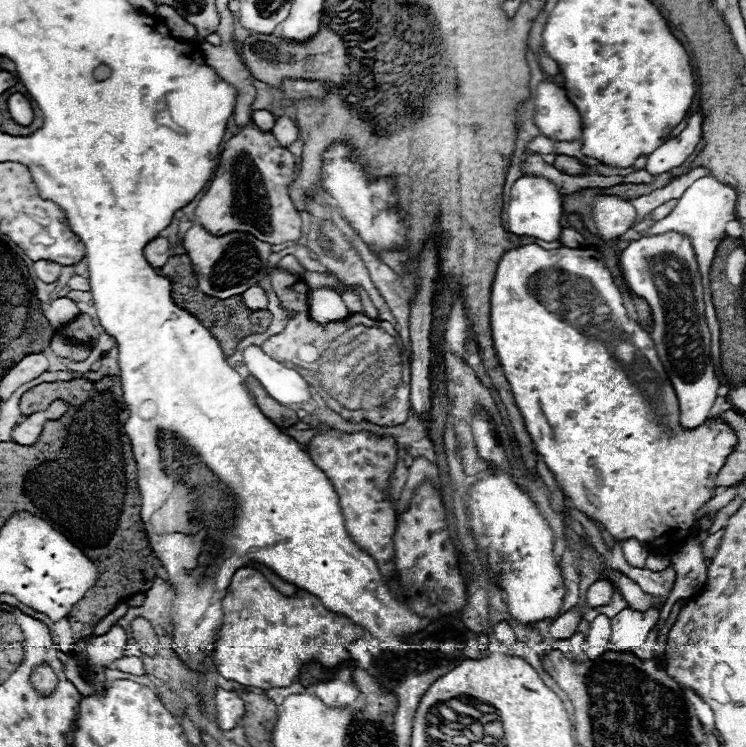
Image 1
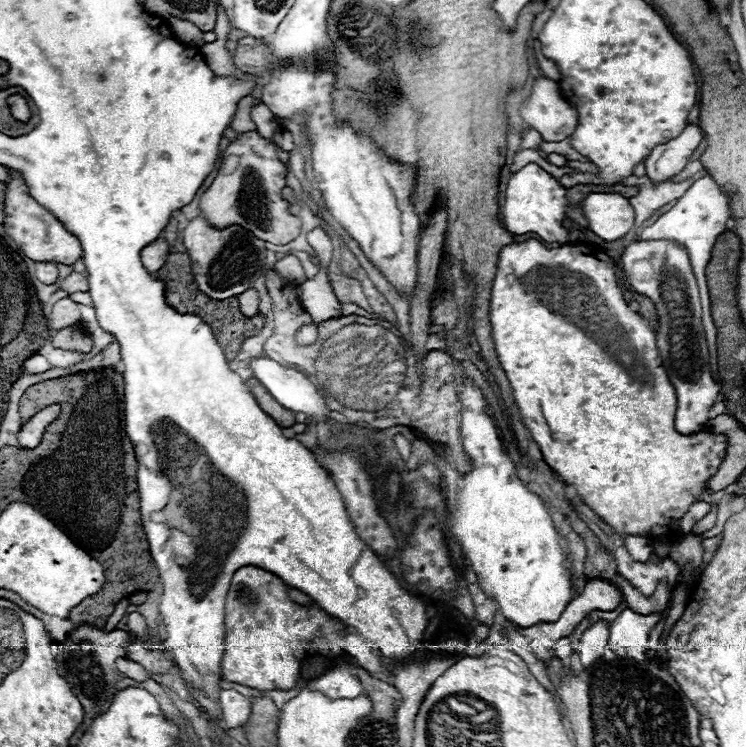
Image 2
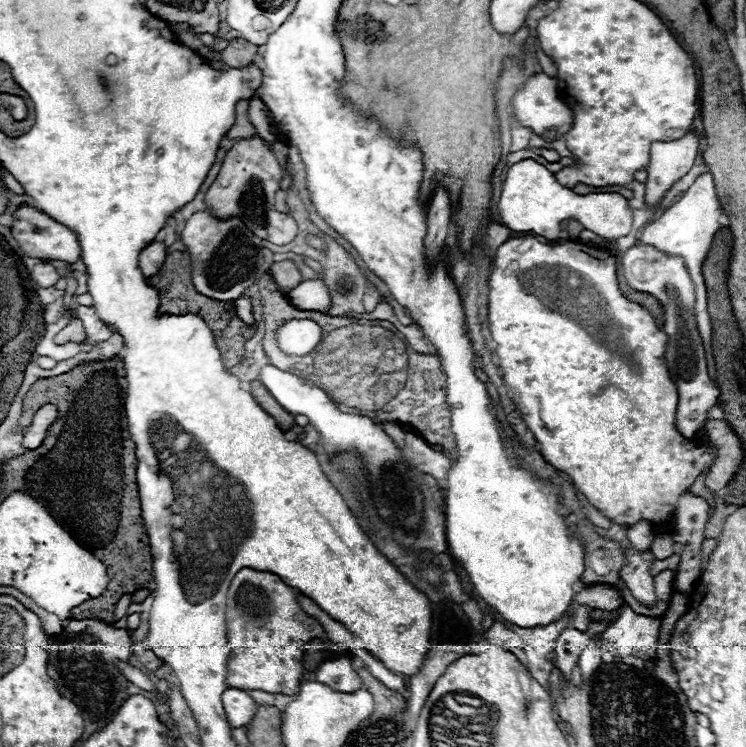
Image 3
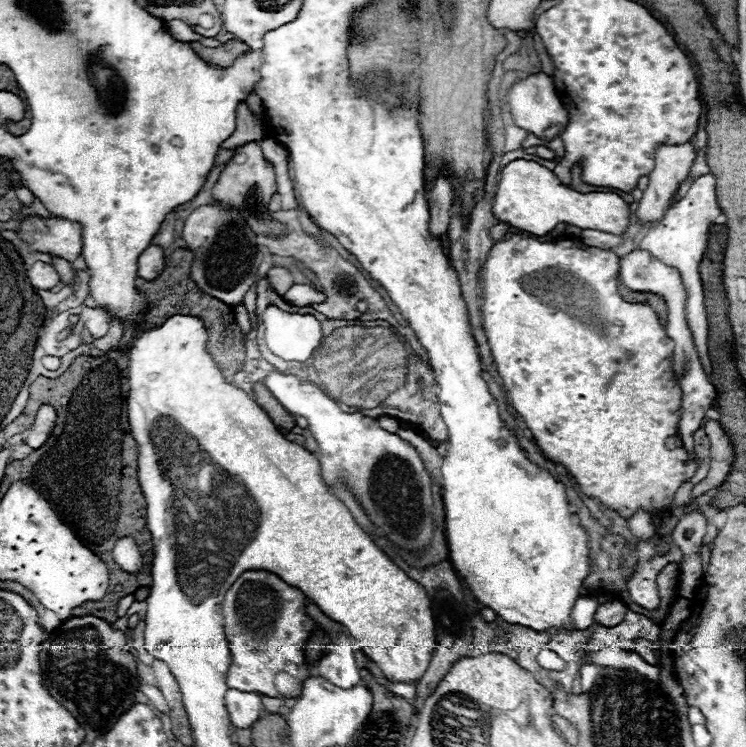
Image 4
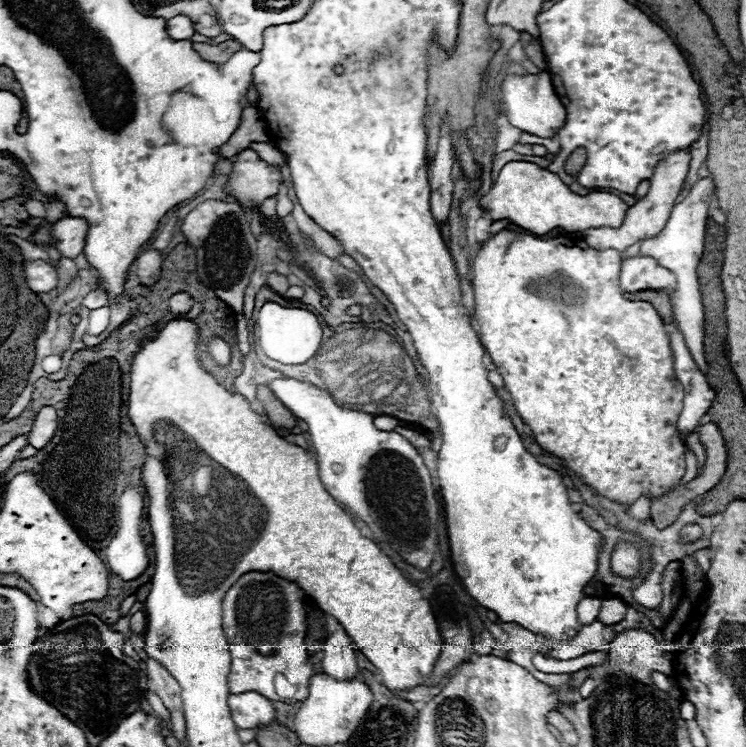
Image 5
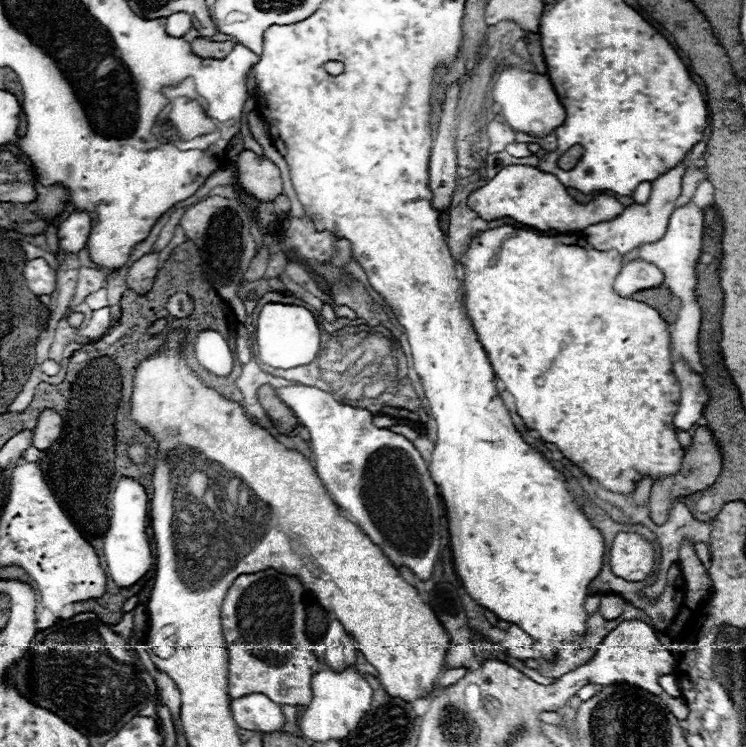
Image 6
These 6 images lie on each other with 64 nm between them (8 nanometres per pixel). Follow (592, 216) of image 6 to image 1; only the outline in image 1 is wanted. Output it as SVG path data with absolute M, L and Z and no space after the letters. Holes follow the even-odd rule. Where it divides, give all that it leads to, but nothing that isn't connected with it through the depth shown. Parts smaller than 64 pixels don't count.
M528 176L514 182L508 202L508 226L512 234L534 236L546 242L558 240L562 232L560 216L562 216L562 200L560 200L560 192L554 188L552 182L538 176ZM598 196L594 200L594 220L604 238L618 238L636 220L636 210L630 202L616 196Z

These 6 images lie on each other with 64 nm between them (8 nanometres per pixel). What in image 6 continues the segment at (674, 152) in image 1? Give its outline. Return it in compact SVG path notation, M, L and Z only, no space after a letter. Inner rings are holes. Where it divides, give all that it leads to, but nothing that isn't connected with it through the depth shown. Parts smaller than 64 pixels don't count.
M684 160L678 162L674 168L666 170L664 174L660 174L654 182L652 182L652 192L650 192L650 198L646 204L632 204L628 206L616 220L612 222L602 222L602 224L594 224L594 226L588 226L582 230L586 242L600 250L600 252L606 252L606 250L618 250L620 254L626 254L642 244L648 244L648 242L654 242L654 240L660 240L666 232L666 226L668 226L668 220L676 208L676 198L680 196L680 188L682 188L682 176L686 172L686 164Z

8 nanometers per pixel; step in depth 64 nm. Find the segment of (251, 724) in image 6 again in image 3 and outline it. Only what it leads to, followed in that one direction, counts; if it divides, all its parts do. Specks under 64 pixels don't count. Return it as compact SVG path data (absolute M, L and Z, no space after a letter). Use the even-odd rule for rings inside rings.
M228 688L224 692L224 710L226 710L228 724L232 728L240 728L240 726L250 724L250 720L254 718L256 702L246 692L236 690L236 688Z

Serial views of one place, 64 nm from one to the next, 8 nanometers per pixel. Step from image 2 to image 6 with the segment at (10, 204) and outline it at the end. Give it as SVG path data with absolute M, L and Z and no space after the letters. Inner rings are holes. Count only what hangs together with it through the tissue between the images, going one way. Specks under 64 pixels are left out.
M74 212L62 224L58 226L58 240L60 240L60 250L62 252L72 252L78 254L90 236L92 230L92 220L86 212Z

